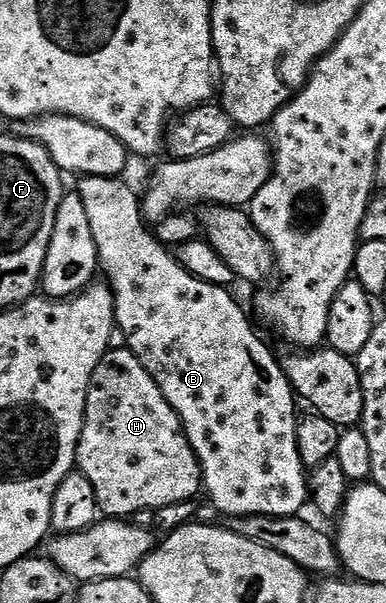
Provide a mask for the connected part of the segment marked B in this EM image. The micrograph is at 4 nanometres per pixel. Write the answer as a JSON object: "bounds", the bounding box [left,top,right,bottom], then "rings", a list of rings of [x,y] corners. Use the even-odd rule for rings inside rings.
{"bounds":[76,176,308,519],"rings":[[[83,176],[76,185],[76,191],[80,199],[84,199],[84,208],[88,211],[88,224],[92,226],[92,239],[96,239],[98,248],[98,263],[101,272],[106,273],[105,280],[114,293],[114,319],[117,332],[122,333],[125,348],[130,349],[140,359],[140,363],[152,375],[158,390],[168,399],[168,403],[176,411],[176,415],[182,421],[182,429],[186,432],[188,443],[198,460],[198,466],[202,469],[202,483],[204,493],[210,496],[210,501],[223,513],[227,519],[236,517],[251,517],[252,515],[264,515],[265,517],[296,517],[308,505],[308,469],[300,459],[300,451],[296,447],[296,427],[300,416],[299,410],[294,410],[296,394],[286,372],[282,370],[279,358],[274,358],[274,353],[258,338],[254,330],[255,322],[244,310],[238,306],[236,298],[230,294],[231,290],[225,285],[213,285],[196,275],[192,275],[178,262],[177,256],[167,246],[158,240],[153,232],[150,233],[148,222],[142,212],[142,201],[125,185],[124,180],[118,177],[92,177]]]}

